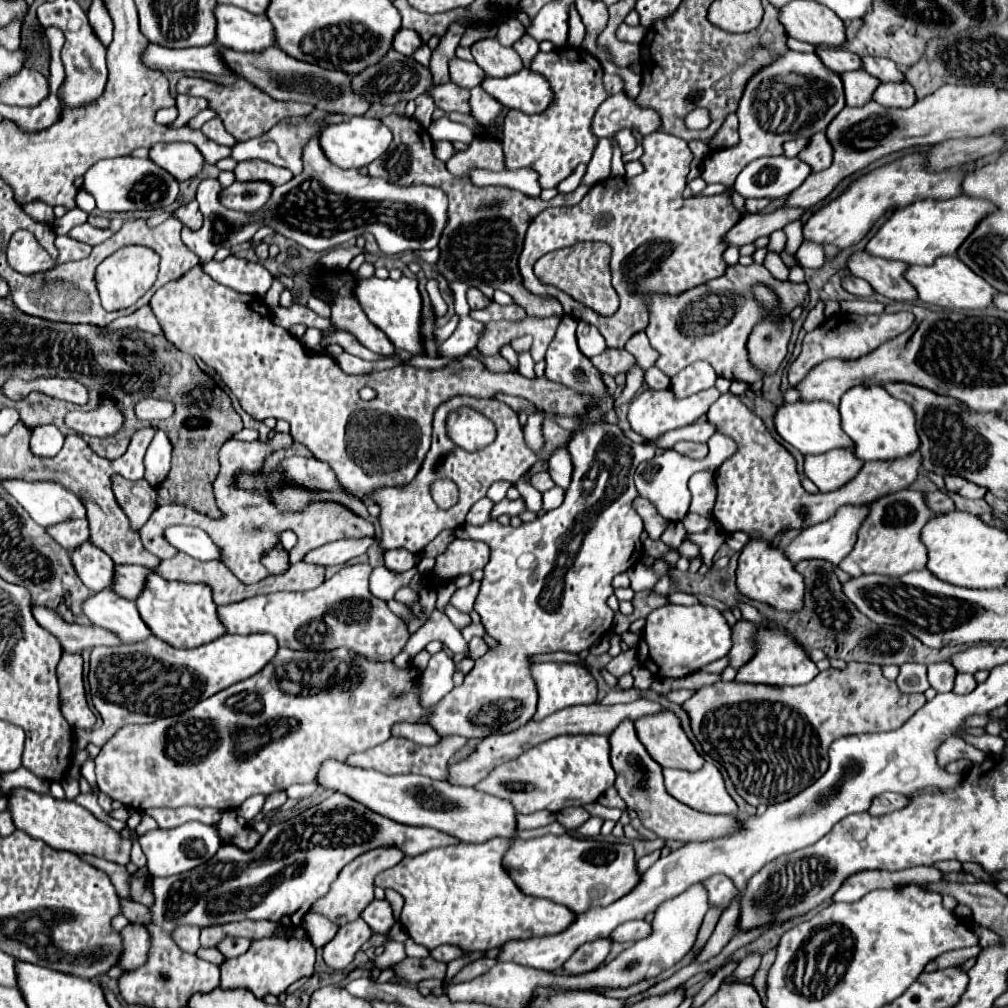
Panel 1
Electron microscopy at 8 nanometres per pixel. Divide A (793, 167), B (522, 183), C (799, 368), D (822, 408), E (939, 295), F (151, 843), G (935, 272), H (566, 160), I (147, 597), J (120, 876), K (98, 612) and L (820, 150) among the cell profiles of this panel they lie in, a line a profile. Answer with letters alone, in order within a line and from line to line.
A
B
C
D
E G
F
H
I
J
K
L

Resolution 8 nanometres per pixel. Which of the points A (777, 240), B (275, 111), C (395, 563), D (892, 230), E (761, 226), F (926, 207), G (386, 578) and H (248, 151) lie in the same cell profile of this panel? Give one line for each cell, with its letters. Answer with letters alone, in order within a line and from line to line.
A
B
C
D F
E
G
H

